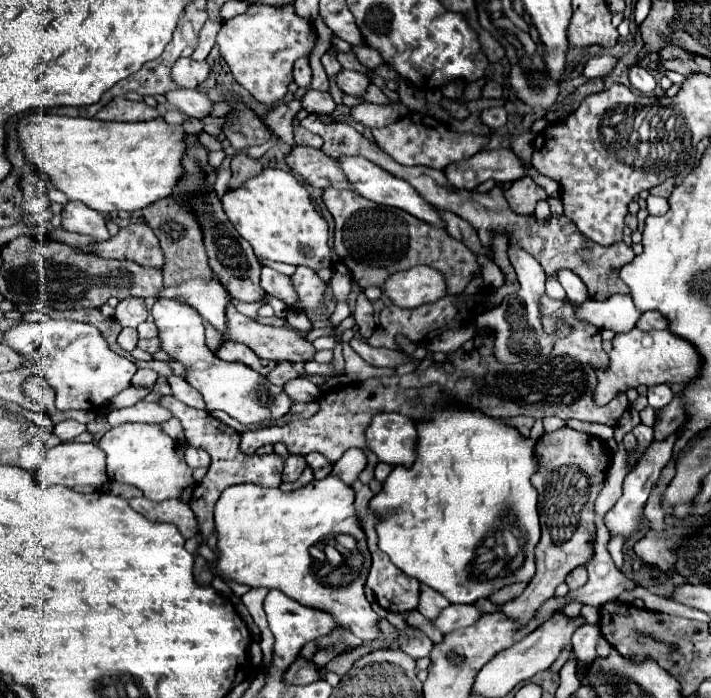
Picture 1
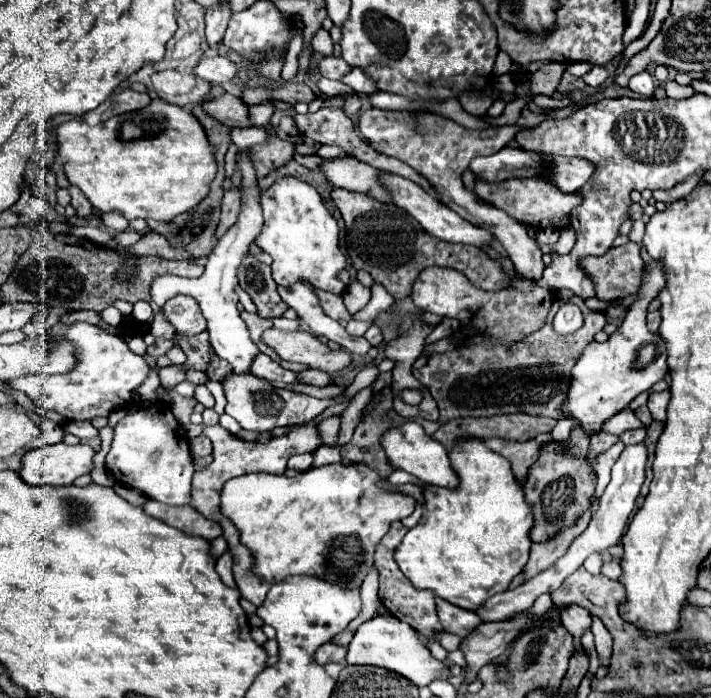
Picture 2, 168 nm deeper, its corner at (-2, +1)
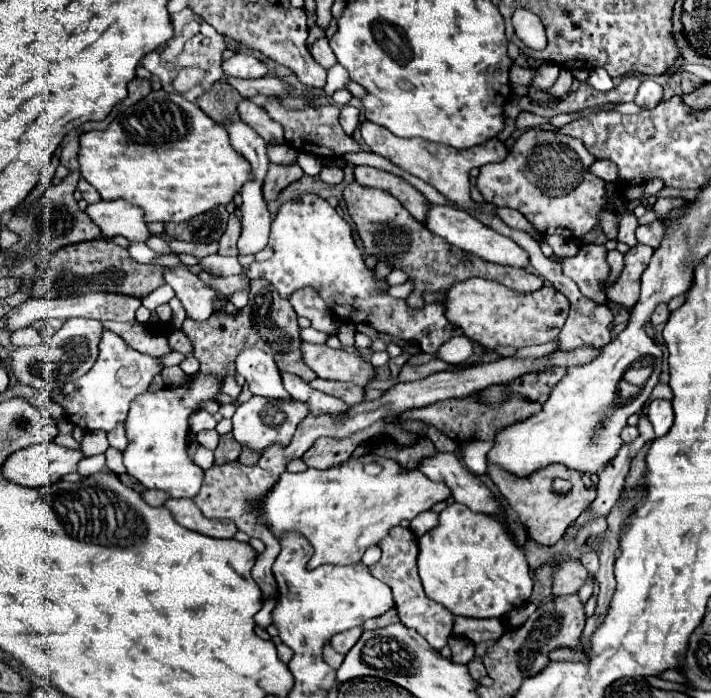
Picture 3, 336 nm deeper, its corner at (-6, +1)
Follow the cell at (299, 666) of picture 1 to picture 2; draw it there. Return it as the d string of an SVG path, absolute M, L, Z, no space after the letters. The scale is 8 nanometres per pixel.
M332 642L322 644L314 654L314 660L316 660L316 664L320 662L320 666L324 666L328 662L340 662L342 664L344 658L346 658L346 650L342 650L340 646L334 646Z

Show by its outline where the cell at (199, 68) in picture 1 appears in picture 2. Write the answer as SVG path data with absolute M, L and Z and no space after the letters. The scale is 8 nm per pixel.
M214 56L214 58L202 58L194 66L194 76L210 82L210 84L222 84L232 80L236 74L236 66L224 58L224 56Z

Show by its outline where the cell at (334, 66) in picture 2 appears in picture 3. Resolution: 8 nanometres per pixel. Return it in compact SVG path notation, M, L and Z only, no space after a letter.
M320 36L320 38L312 44L310 54L314 56L314 60L316 60L322 68L330 68L330 66L336 64L336 56L332 54L332 48L330 48L326 36Z

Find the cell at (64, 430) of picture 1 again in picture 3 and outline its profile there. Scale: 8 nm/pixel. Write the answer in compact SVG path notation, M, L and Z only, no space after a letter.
M109 447L105 452L107 467L118 475L126 474L126 468L123 465L122 453L113 447Z

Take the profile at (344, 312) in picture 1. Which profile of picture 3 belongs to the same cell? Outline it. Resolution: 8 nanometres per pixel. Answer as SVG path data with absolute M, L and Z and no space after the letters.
M406 280L404 284L400 284L400 286L392 286L390 290L388 290L388 294L390 296L394 296L394 298L402 298L402 300L406 300L408 296L410 296L410 292L414 290L414 282L410 282L410 280Z

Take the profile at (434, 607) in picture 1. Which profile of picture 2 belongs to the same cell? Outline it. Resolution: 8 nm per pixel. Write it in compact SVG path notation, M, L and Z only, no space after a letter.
M436 598L436 610L438 610L442 628L460 638L466 638L480 624L480 618L476 618L474 612L456 608L454 604L450 604L448 600L442 600L442 598Z

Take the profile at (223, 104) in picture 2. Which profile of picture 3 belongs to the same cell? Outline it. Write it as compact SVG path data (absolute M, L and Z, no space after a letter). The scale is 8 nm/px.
M244 100L240 106L238 106L238 114L240 118L252 126L266 142L284 142L284 128L274 122L260 106L252 104L250 100Z

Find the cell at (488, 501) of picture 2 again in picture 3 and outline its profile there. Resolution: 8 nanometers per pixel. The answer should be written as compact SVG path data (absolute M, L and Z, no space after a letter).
M454 502L440 514L440 524L418 542L422 586L428 598L448 608L454 616L502 618L524 606L532 596L534 582L528 572L528 560L500 518L476 514Z

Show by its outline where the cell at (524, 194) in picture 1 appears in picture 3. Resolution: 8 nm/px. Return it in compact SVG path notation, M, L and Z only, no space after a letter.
M528 130L524 132L512 146L506 160L498 164L486 164L480 168L478 176L478 190L484 196L484 202L494 206L508 206L516 208L526 216L526 220L544 236L558 234L566 240L574 240L590 232L592 228L600 226L608 240L616 240L618 234L618 214L608 210L608 196L606 196L606 182L594 176L588 168L596 162L596 158L584 150L584 144L578 138L566 136L562 132L550 130Z

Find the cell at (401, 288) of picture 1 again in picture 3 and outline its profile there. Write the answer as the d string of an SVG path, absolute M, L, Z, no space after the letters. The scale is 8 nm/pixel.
M470 278L448 290L446 298L446 318L460 326L464 334L488 348L492 346L532 346L544 344L560 334L568 318L570 302L554 286L544 286L542 290L522 294L500 286L484 278Z

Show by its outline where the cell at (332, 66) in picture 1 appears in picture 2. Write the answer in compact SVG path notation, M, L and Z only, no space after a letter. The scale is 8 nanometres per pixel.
M322 30L322 32L312 40L312 48L314 48L314 52L320 54L320 56L330 56L330 54L334 54L334 44L332 44L332 38L330 38L330 34L328 34L326 30Z

